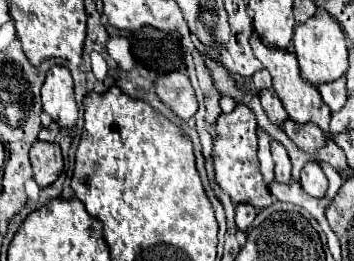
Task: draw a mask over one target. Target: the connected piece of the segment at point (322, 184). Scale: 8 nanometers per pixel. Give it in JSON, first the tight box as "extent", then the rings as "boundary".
{"extent":[300,160,328,198],"boundary":[[[314,160],[302,168],[300,182],[302,182],[302,188],[314,198],[322,198],[328,190],[328,178],[324,176],[320,164]]]}

